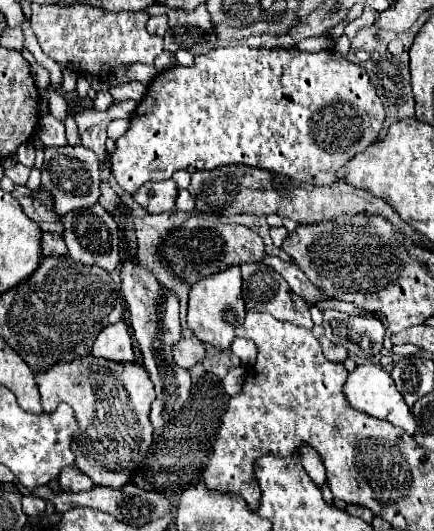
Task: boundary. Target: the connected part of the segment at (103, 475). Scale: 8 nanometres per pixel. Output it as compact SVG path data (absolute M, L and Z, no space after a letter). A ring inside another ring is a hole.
M85 356L75 358L73 362L55 364L45 374L39 372L35 380L45 412L53 412L59 402L67 402L75 412L75 418L79 422L77 434L73 434L75 468L87 474L97 486L121 488L129 484L133 472L141 468L143 458L151 452L149 446L153 442L149 408L155 400L155 390L147 370L133 362L117 364L105 358ZM113 394L123 394L123 398L117 402L113 400Z

